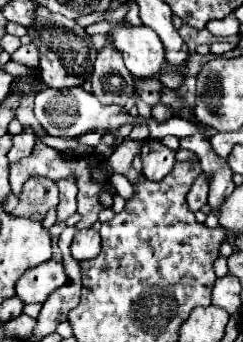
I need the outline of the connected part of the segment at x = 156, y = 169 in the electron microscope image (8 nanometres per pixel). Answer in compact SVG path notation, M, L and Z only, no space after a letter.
M148 139L142 145L142 161L144 161L144 175L150 181L162 181L172 171L174 165L174 151L164 147L160 141Z

